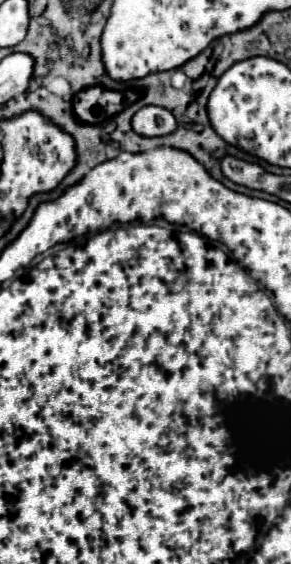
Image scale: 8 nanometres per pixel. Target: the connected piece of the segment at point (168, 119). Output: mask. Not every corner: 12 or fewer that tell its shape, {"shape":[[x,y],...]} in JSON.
{"shape":[[145,106],[133,116],[141,136],[165,136],[175,116],[161,106]]}

